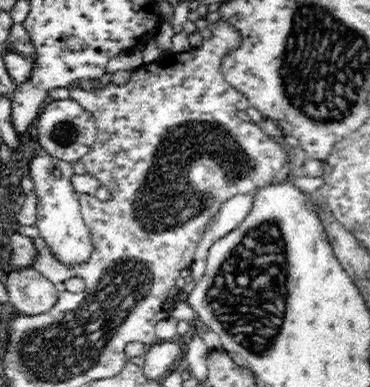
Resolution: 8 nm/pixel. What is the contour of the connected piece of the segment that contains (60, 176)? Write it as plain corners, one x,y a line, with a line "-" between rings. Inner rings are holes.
49,154
37,155
29,163
28,170
34,181
34,193
38,197
35,226
40,230
40,237
46,241
50,253
56,260
72,267
86,263
93,252
91,235
80,212
79,193
71,183
72,175
75,173
74,164
58,160

